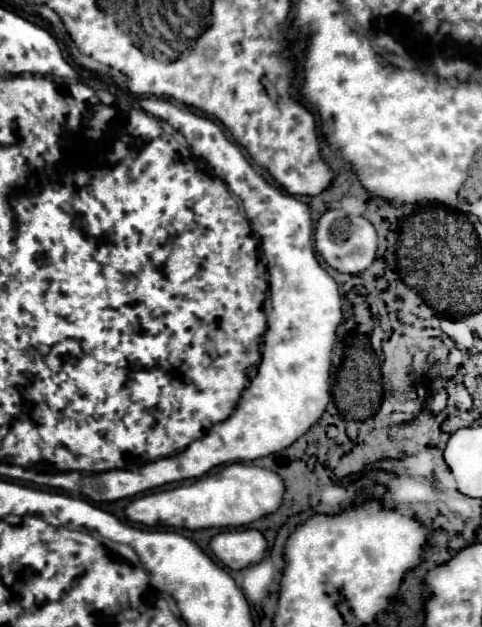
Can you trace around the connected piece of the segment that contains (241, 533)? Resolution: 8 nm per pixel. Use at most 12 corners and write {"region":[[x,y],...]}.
{"region":[[252,528],[220,532],[214,556],[232,570],[264,558],[266,538]]}

